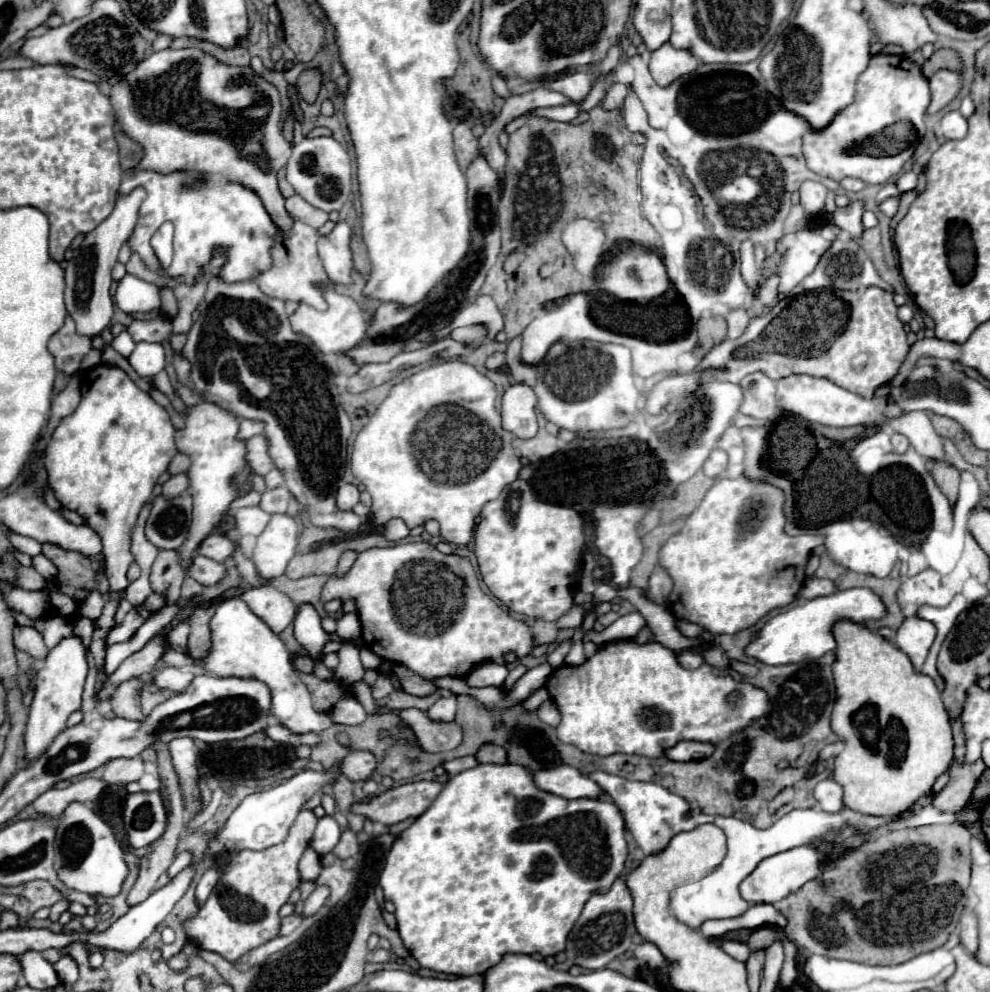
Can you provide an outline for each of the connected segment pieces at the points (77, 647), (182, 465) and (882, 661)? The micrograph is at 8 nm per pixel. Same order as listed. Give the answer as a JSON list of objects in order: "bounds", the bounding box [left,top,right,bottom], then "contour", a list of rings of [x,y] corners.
[{"bounds":[25,636,87,762],"contour":[[[71,636],[67,640],[61,640],[53,650],[49,650],[47,660],[43,662],[43,670],[37,672],[35,694],[29,708],[29,722],[25,730],[25,758],[29,762],[45,754],[53,738],[67,728],[67,718],[81,708],[85,676],[87,676],[87,660],[85,660],[85,648],[79,638]]]},{"bounds":[169,452,191,474],"contour":[[[177,452],[169,464],[169,474],[179,474],[179,472],[187,472],[191,466],[191,458],[187,454]]]},{"bounds":[831,620,953,816],"contour":[[[851,620],[835,622],[831,632],[837,640],[833,662],[836,700],[831,728],[845,742],[843,752],[835,758],[833,778],[843,786],[843,802],[847,808],[869,816],[897,816],[927,794],[951,764],[953,736],[949,714],[935,682],[925,674],[917,674],[911,660],[889,640]]]}]

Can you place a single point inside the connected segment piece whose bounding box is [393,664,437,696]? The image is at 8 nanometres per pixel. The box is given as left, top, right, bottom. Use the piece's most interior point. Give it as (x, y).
(411, 683)

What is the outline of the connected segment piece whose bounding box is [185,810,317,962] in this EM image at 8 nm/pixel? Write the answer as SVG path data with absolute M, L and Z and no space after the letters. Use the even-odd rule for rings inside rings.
M301 810L295 824L289 830L289 838L279 844L279 846L271 846L267 850L261 852L253 852L253 850L225 850L221 854L215 856L215 864L221 866L221 876L215 884L215 890L211 892L209 900L199 908L197 916L185 922L185 932L189 934L189 940L209 952L217 952L221 954L225 960L235 962L239 960L243 954L247 954L249 950L269 942L271 938L275 938L279 934L279 908L287 902L289 894L299 886L301 878L299 878L299 858L305 852L305 848L309 846L311 838L313 838L313 830L317 824L317 816L311 810Z

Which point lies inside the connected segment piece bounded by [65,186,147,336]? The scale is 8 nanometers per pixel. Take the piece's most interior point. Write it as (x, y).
(88, 275)

